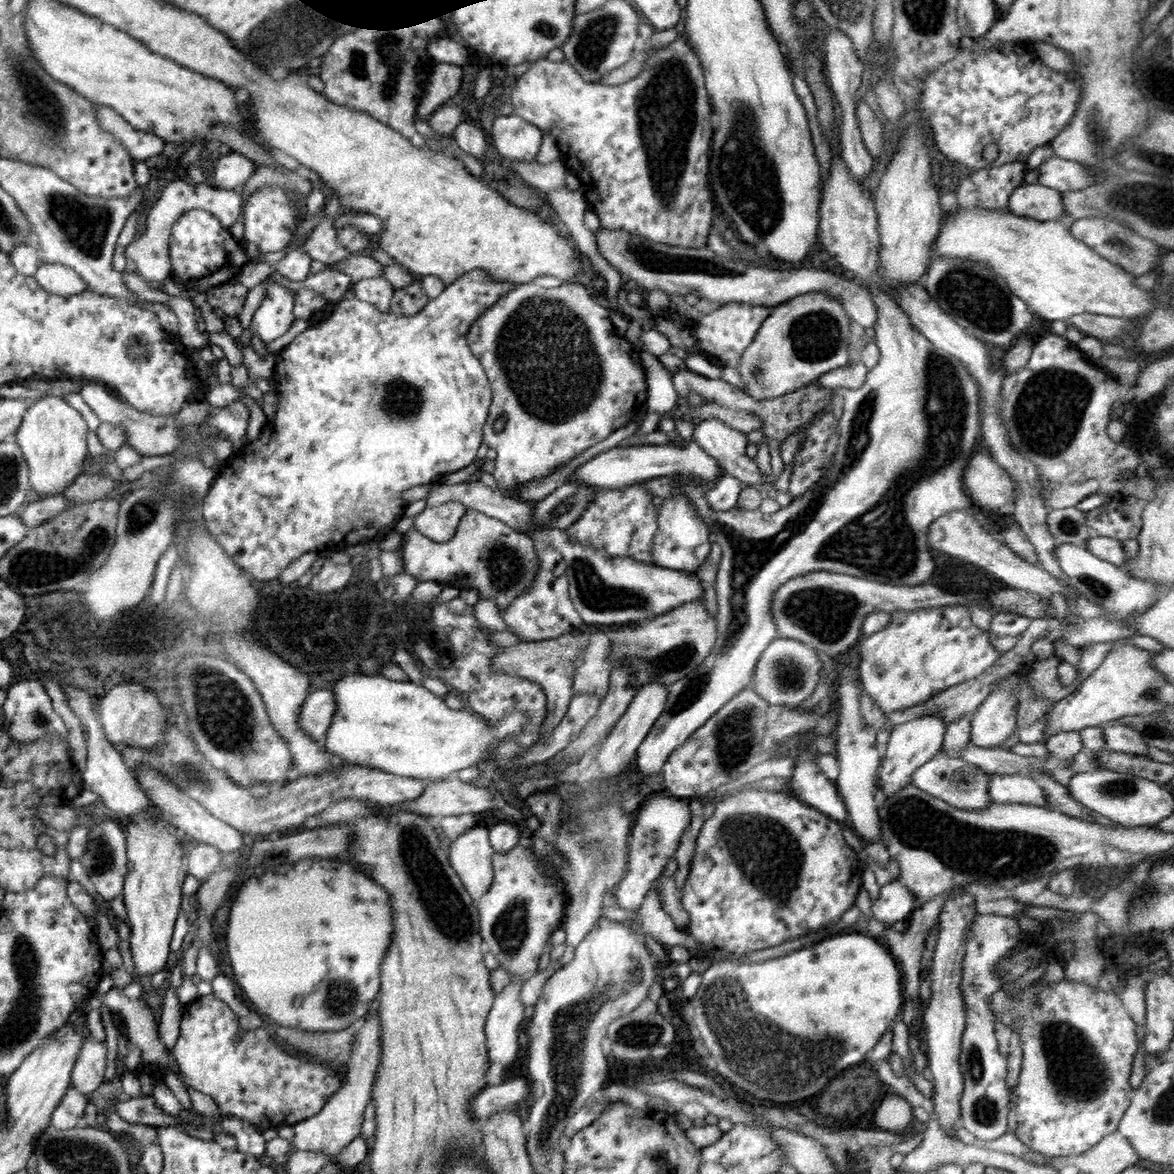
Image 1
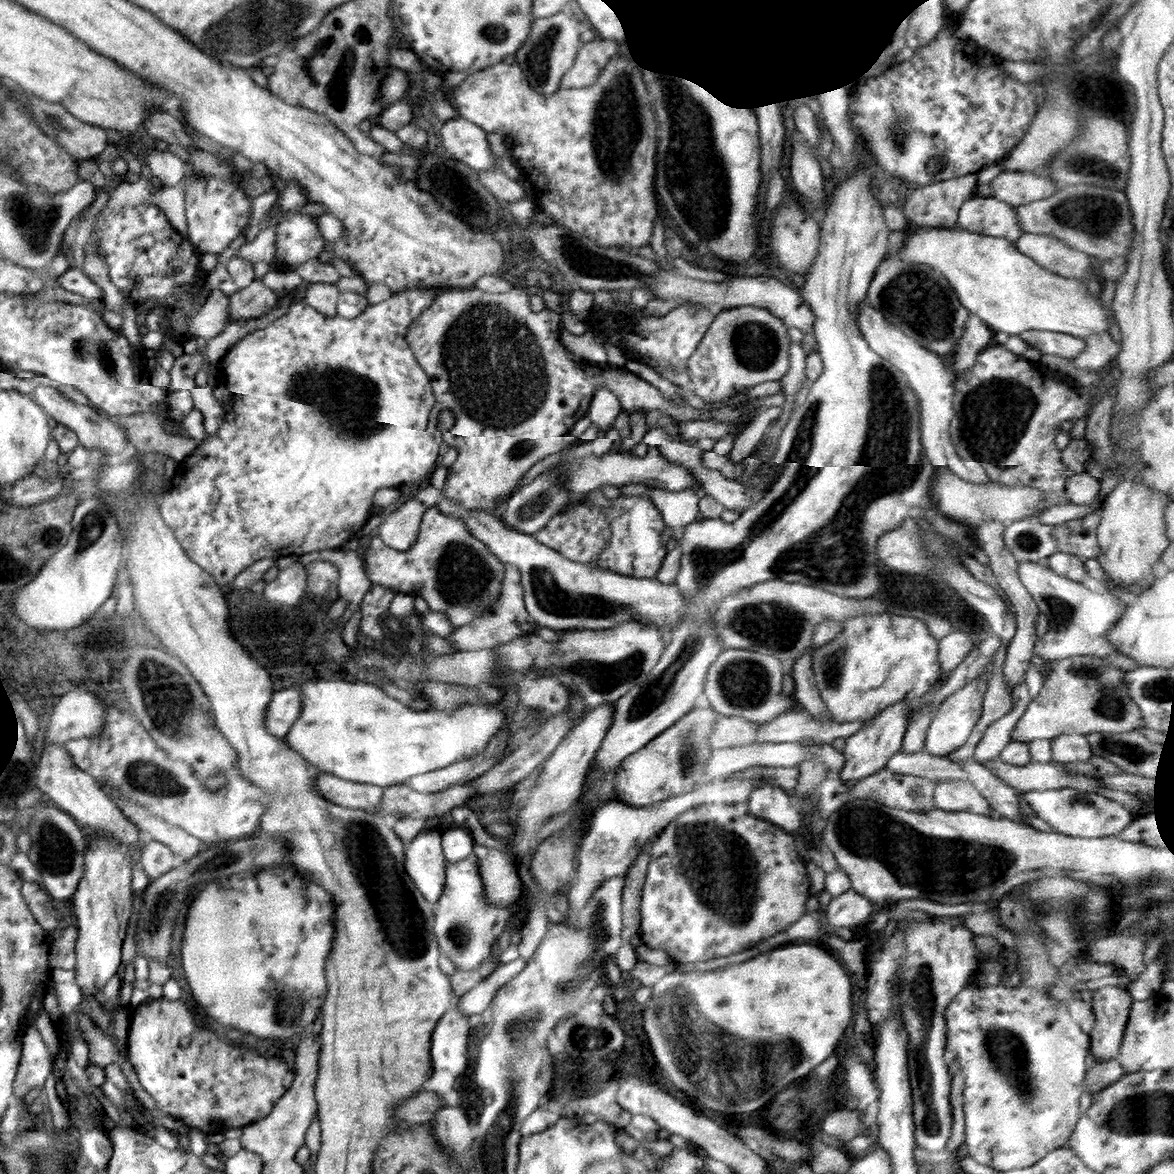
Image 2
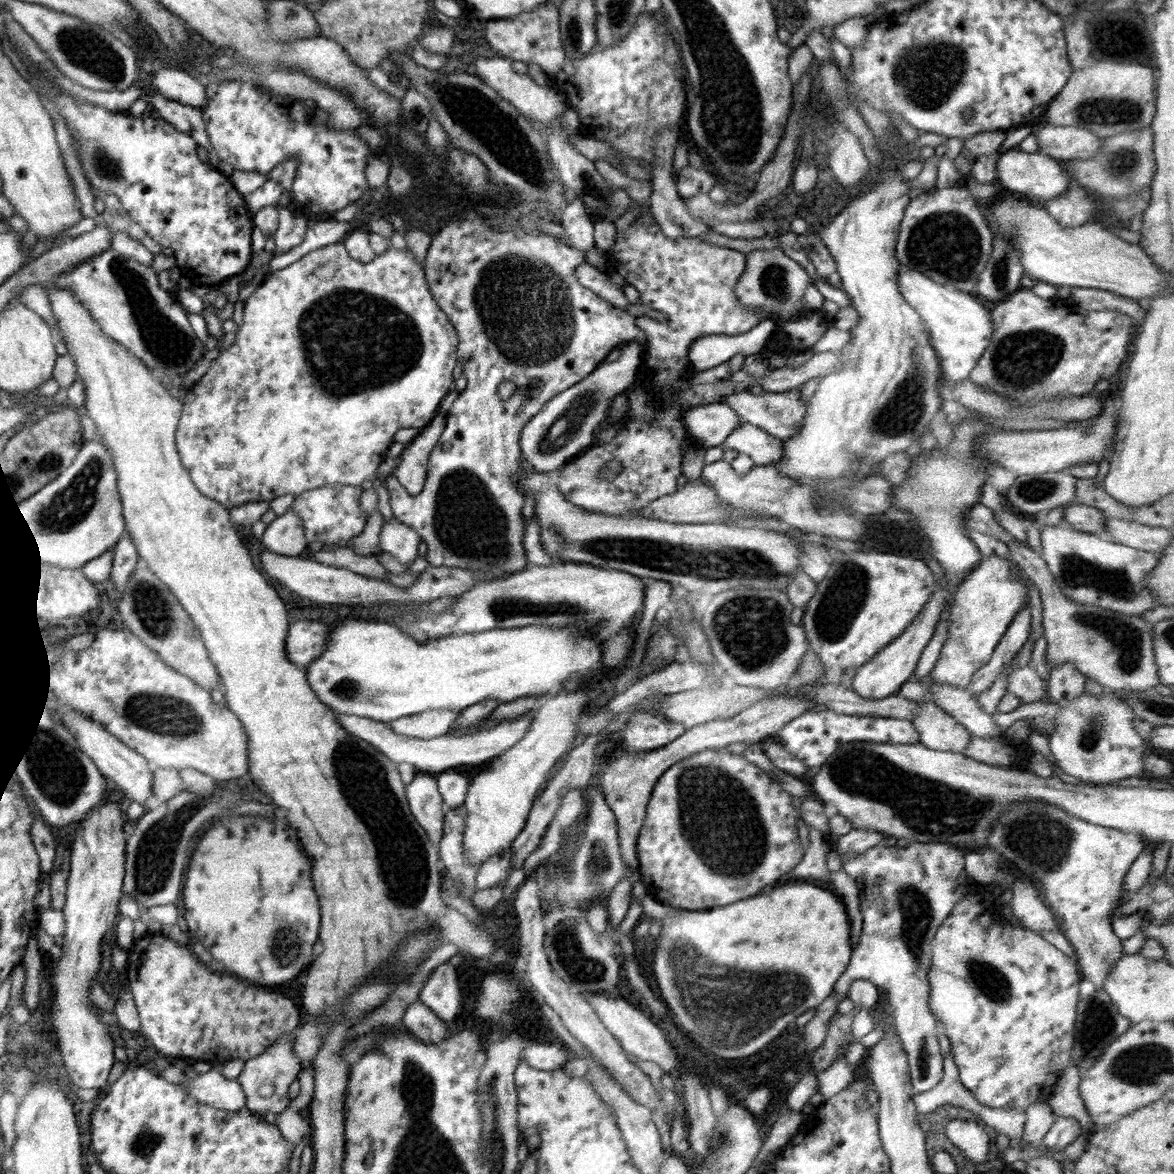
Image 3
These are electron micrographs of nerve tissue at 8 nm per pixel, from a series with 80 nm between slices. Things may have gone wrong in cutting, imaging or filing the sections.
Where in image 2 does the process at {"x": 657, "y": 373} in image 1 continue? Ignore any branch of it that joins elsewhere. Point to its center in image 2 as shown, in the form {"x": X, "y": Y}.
{"x": 605, "y": 406}

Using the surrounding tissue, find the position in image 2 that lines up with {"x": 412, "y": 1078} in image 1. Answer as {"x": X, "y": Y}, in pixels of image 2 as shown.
{"x": 362, "y": 1083}

